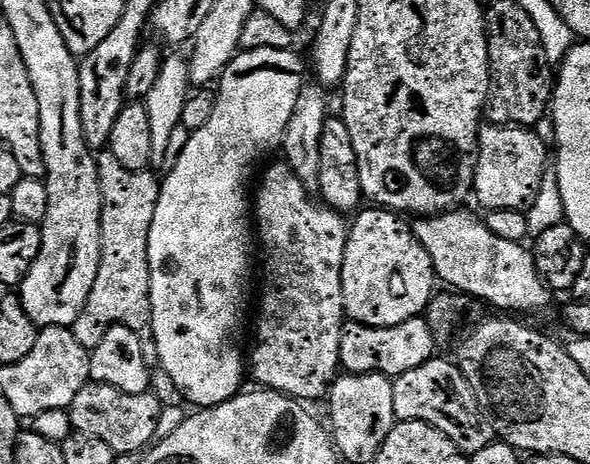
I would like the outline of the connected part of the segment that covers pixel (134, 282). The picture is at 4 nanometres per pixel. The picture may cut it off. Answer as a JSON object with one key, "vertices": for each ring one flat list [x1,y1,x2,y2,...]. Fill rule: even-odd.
{"vertices":[[110,149,100,150,97,162,101,185,101,261,89,301,85,301,85,309,81,309,73,330,80,345,90,349,101,345,101,337,105,337,109,328,119,323,125,325,137,333,145,361,155,369,159,367,159,354,151,333,149,229,153,229,153,213,157,213,161,179,151,169,125,169]]}

